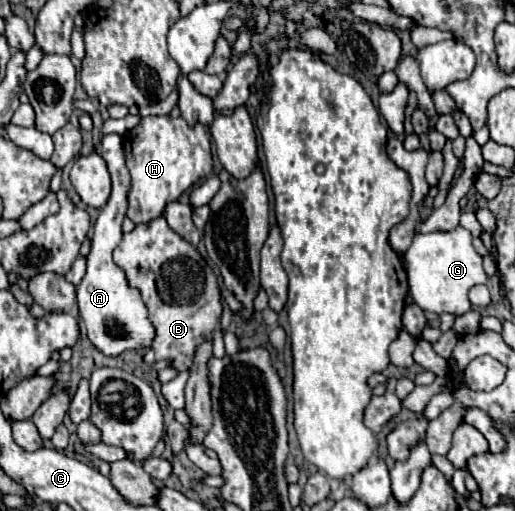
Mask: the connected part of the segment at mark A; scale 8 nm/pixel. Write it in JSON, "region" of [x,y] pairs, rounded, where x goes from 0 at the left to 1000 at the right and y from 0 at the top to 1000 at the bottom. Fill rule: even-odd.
{"region":[[[227,262],[200,266],[196,278],[196,305],[208,317],[216,352],[219,352],[219,376],[208,399],[192,411],[192,427],[181,446],[181,470],[177,470],[177,493],[169,501],[169,536],[161,540],[157,556],[150,560],[150,591],[153,591],[153,614],[157,630],[165,638],[169,661],[181,669],[188,685],[196,685],[204,697],[231,697],[243,685],[278,689],[293,681],[293,669],[301,661],[301,642],[289,626],[285,599],[274,587],[270,568],[250,560],[247,540],[239,528],[216,509],[216,493],[235,474],[235,434],[243,427],[247,411],[247,372],[250,372],[250,333],[243,325],[239,305],[239,278]]]}

